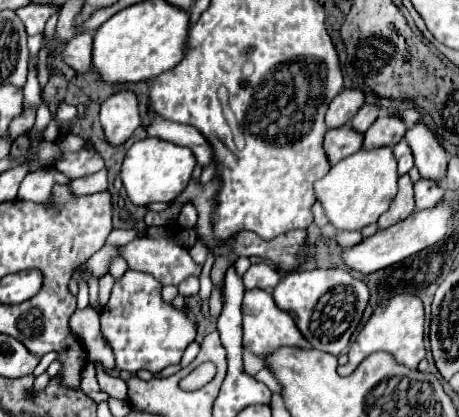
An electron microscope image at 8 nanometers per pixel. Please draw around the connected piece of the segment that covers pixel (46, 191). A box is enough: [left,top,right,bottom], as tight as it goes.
[18,167,68,207]

